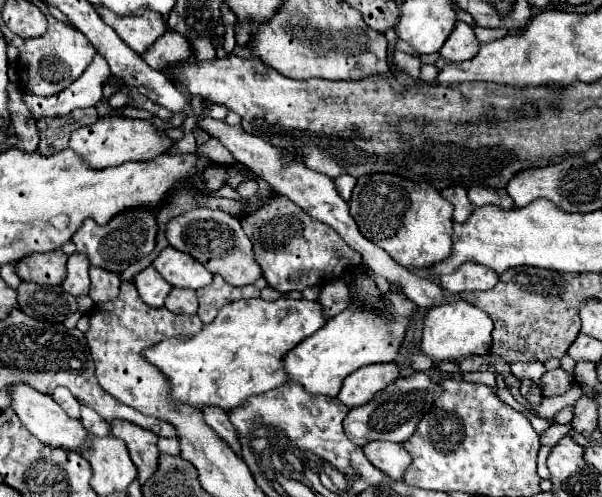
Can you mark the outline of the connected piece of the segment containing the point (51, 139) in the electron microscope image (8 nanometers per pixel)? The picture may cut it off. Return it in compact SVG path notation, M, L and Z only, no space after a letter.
M82 108L82 110L72 110L66 116L56 116L56 118L42 118L38 122L38 132L40 132L40 154L54 154L60 152L62 148L68 146L70 134L82 126L92 126L98 120L96 108Z

